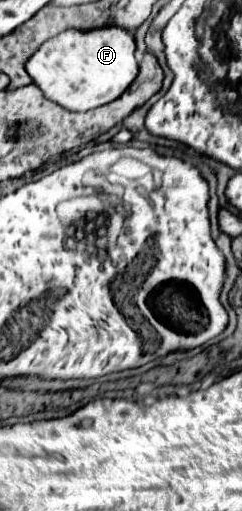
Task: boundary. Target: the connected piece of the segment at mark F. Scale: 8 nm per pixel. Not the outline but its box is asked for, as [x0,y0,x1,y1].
[25,26,139,112]

